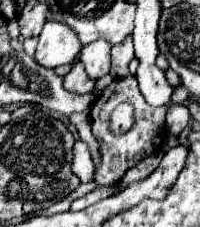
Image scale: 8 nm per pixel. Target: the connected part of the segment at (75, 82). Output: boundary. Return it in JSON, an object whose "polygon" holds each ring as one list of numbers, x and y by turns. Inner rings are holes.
{"polygon":[[77,62,71,68,71,72,65,76,65,90,75,92,75,94,95,92,95,82,89,80,89,76,85,76,85,68,83,68,81,62]]}

